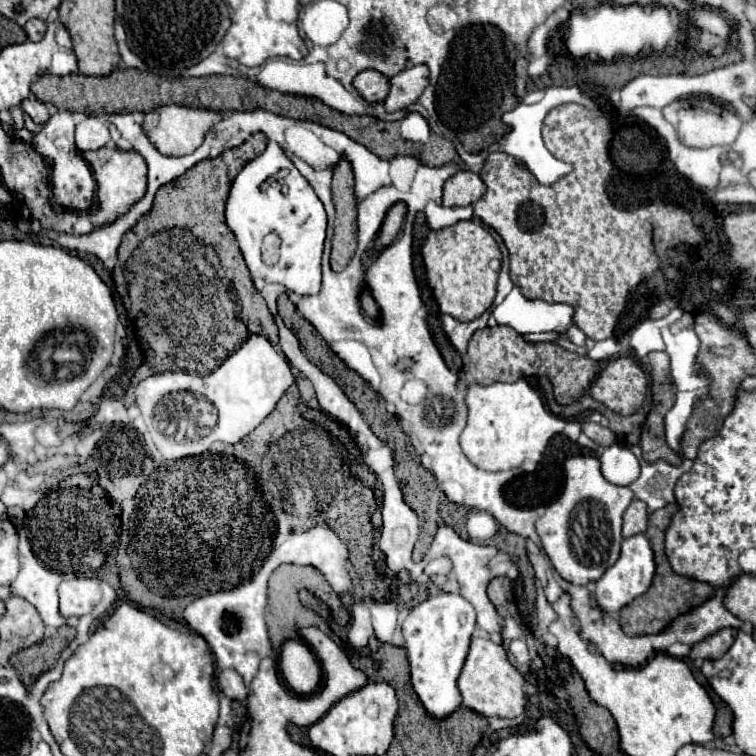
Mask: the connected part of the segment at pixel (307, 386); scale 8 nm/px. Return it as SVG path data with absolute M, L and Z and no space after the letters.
M296 379L296 385L298 385L298 389L300 389L300 397L302 397L302 401L304 401L308 407L318 409L318 401L316 401L312 383L310 383L308 379Z

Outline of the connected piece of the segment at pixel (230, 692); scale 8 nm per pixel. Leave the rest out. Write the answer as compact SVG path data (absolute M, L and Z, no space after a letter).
M224 669L218 675L218 687L228 699L234 701L244 701L250 695L250 689L244 685L242 677L234 669Z

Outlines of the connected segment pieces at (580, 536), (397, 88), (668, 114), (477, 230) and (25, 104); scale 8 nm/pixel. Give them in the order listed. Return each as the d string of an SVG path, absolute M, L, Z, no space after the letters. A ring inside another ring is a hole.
M594 455L568 457L564 471L564 493L536 521L536 533L560 577L574 585L588 585L600 579L606 567L612 567L620 555L622 513L632 503L634 493L628 487L608 483Z
M418 65L390 79L390 91L388 91L388 97L384 99L384 109L388 113L394 113L416 103L428 85L428 75L430 73L426 71L426 67Z
M688 99L670 103L664 109L664 117L674 125L682 143L700 149L714 145L732 145L742 127L738 115L730 111L726 111L726 115L712 113L696 107Z
M458 221L452 227L430 233L422 247L422 257L430 289L442 313L452 315L458 321L474 321L490 309L496 297L502 253L480 221Z
M28 97L28 99L24 99L24 101L22 101L22 109L32 117L34 123L44 125L44 123L50 119L46 105L44 105L42 101L38 101L36 97Z

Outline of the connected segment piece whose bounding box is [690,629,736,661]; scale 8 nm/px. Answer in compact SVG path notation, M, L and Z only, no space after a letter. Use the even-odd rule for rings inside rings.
M722 629L718 631L718 635L712 635L710 639L694 645L690 651L690 659L692 661L694 659L720 659L734 643L734 637L736 637L734 629Z

